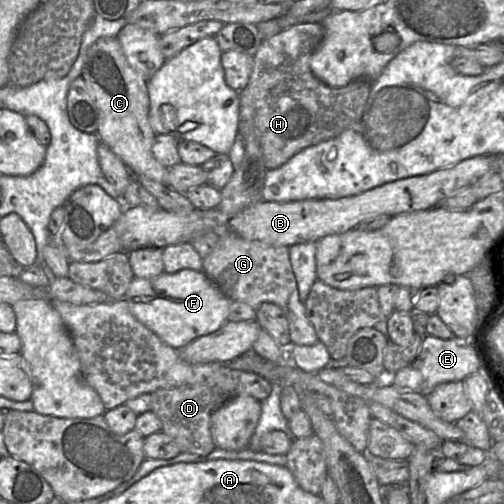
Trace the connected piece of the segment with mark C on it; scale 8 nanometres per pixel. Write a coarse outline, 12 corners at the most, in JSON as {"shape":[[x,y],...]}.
{"shape":[[118,37],[89,47],[81,77],[100,141],[167,183],[152,153],[147,81]]}

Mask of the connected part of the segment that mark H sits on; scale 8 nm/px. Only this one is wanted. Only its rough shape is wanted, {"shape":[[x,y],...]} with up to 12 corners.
{"shape":[[299,23],[264,39],[238,134],[267,169],[357,123],[370,81],[331,87]]}

